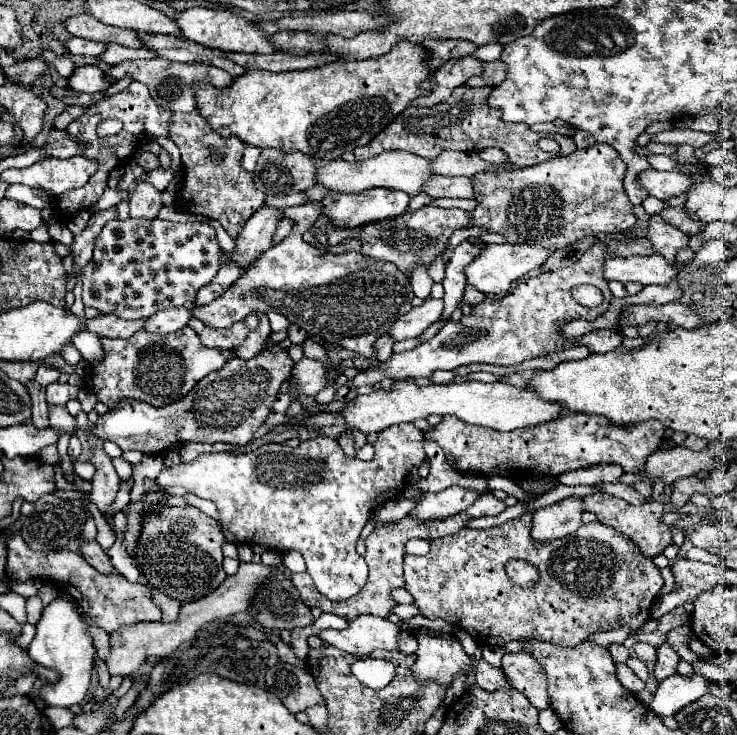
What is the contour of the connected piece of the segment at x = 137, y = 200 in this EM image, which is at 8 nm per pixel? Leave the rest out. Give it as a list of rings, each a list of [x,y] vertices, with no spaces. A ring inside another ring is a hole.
[[[140,181],[130,197],[130,217],[154,219],[162,207],[160,191],[146,181]]]

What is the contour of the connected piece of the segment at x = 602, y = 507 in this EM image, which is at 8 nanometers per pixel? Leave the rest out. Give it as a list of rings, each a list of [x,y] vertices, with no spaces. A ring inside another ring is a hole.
[[[596,493],[596,495],[582,497],[582,503],[584,503],[584,511],[594,513],[600,523],[604,523],[606,527],[612,527],[618,533],[626,535],[630,541],[634,541],[638,545],[640,553],[648,559],[660,555],[668,545],[680,547],[684,543],[684,531],[682,529],[674,529],[672,525],[662,523],[660,517],[662,517],[662,513],[666,513],[668,505],[664,505],[660,501],[646,501],[642,505],[630,505],[620,497],[614,497],[608,493]]]

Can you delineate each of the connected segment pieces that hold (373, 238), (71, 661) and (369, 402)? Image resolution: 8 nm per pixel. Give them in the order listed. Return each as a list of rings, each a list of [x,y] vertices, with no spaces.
[[[426,205],[414,213],[410,211],[398,217],[390,217],[386,221],[374,221],[374,225],[362,225],[352,231],[358,235],[358,241],[362,243],[362,255],[390,261],[410,277],[414,269],[420,265],[428,269],[434,263],[434,259],[446,249],[450,235],[460,227],[470,227],[470,223],[470,215],[462,209],[442,209],[436,205]]]
[[[54,599],[48,607],[44,607],[42,617],[36,625],[36,637],[28,647],[28,655],[34,663],[54,669],[58,673],[58,681],[46,681],[40,689],[40,697],[48,707],[72,707],[78,705],[90,685],[90,671],[94,665],[94,645],[88,637],[88,631],[80,619],[80,611],[74,603],[64,599]]]
[[[396,381],[392,389],[378,389],[368,395],[358,395],[354,401],[346,405],[342,415],[346,417],[348,429],[360,429],[364,435],[380,433],[386,427],[398,423],[410,423],[420,417],[436,415],[454,415],[470,425],[482,425],[496,431],[512,431],[518,427],[546,423],[560,415],[562,407],[558,403],[542,401],[534,391],[512,387],[508,383],[480,383],[480,381],[464,381],[454,385],[426,385],[420,387],[416,383]]]

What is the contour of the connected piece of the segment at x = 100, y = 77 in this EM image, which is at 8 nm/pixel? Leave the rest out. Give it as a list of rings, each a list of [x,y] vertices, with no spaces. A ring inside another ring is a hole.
[[[84,65],[72,73],[72,77],[68,79],[68,87],[72,87],[74,91],[96,93],[96,91],[106,91],[110,87],[110,81],[98,65]]]

